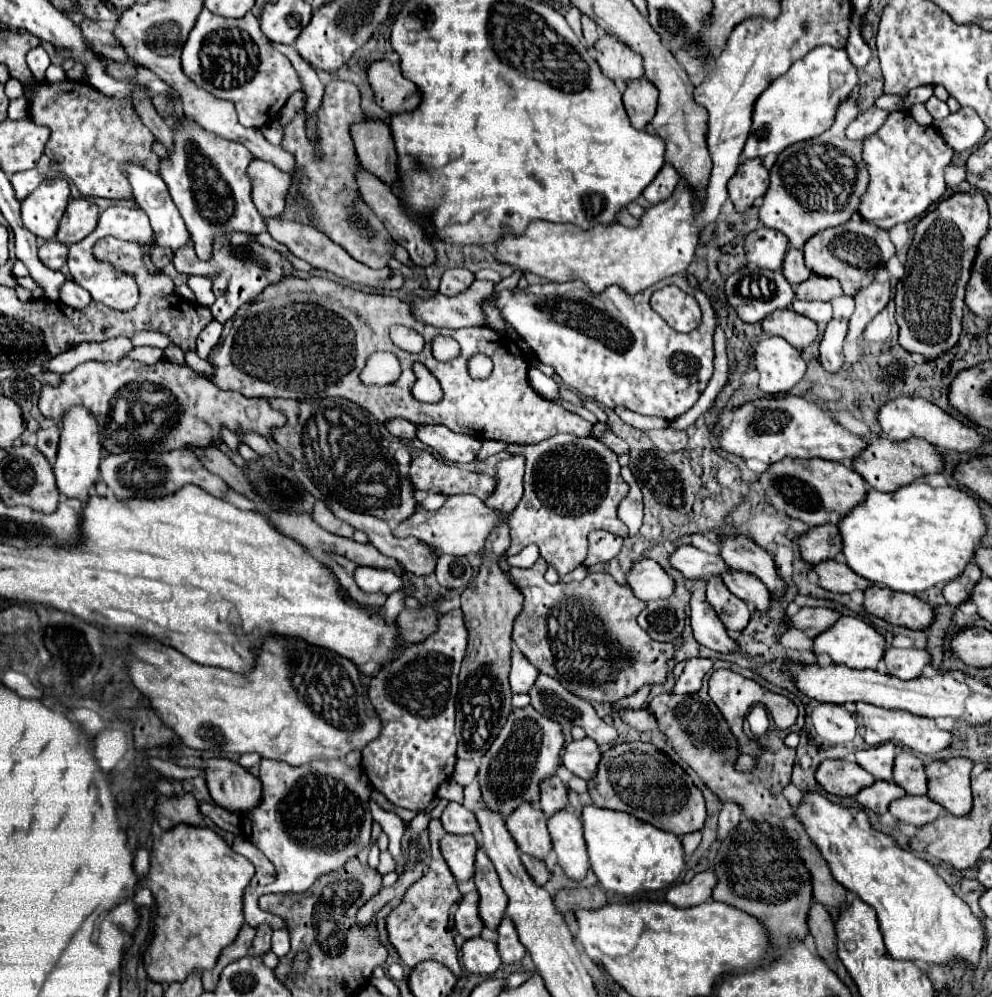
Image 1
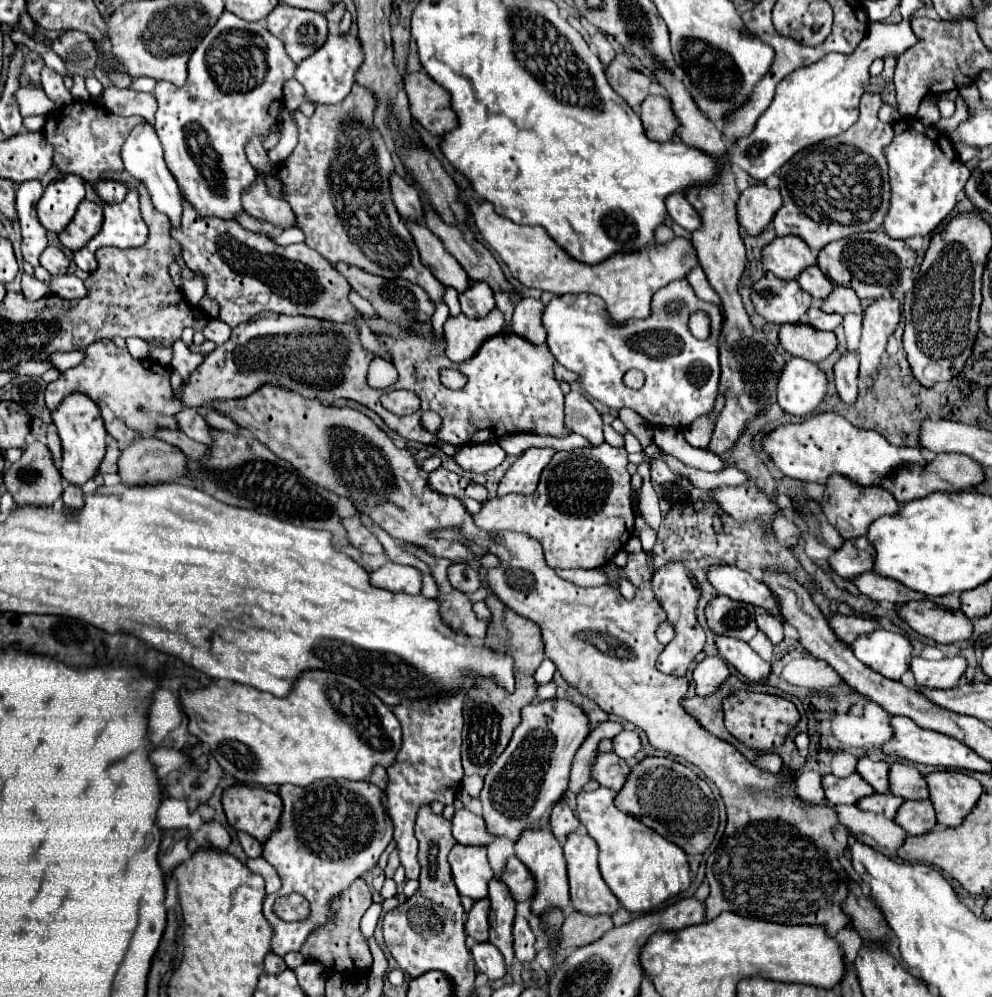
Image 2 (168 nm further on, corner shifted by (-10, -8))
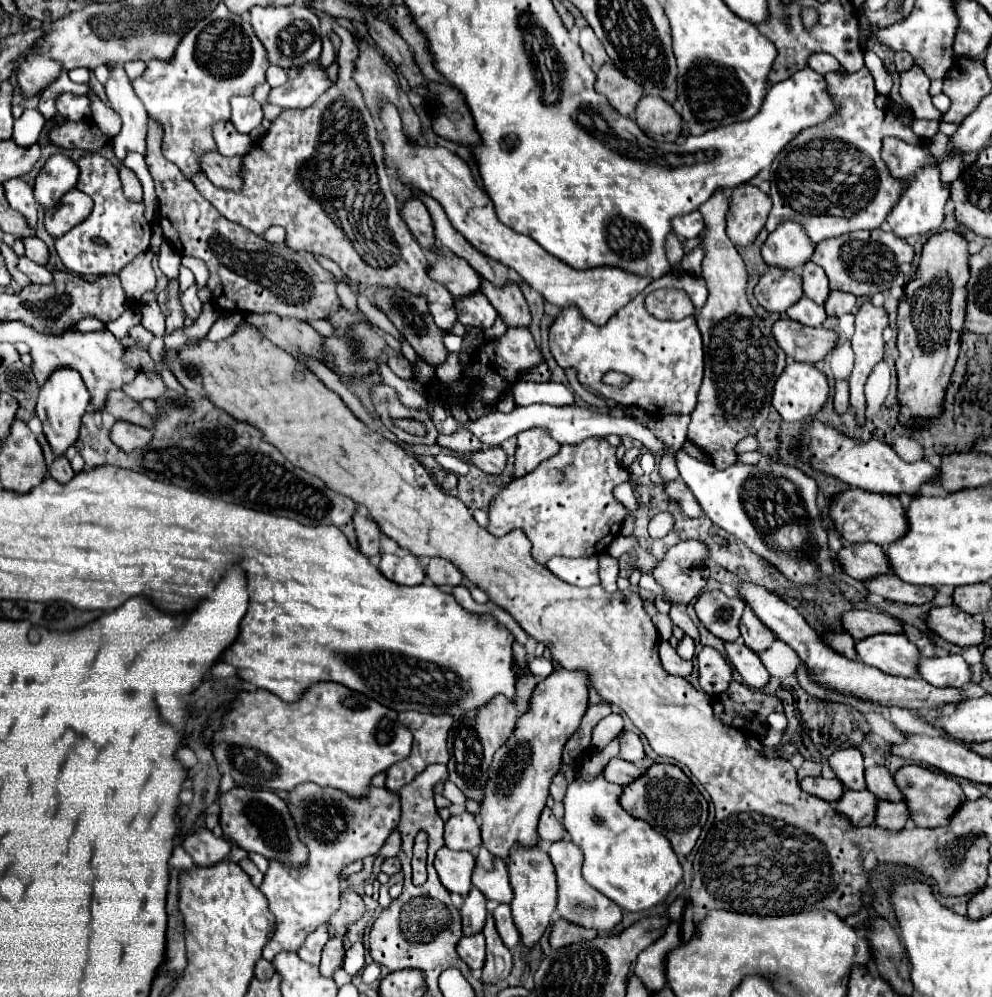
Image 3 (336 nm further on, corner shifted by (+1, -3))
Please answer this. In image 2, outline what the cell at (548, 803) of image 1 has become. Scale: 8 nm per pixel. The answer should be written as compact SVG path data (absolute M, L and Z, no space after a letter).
M559 800L551 812L551 832L555 838L565 840L571 832L579 828L579 820L575 818L573 810L567 806L565 800Z

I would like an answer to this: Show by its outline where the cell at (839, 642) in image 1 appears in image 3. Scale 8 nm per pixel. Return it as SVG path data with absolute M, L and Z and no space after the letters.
M870 635L856 643L858 659L866 665L872 665L888 675L900 677L918 677L916 663L920 659L918 649L904 635Z

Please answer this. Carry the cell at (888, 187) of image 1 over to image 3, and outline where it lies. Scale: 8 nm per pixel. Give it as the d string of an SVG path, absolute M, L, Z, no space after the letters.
M886 137L882 147L882 161L892 171L892 175L904 183L904 191L898 199L898 205L894 205L894 209L886 217L886 223L890 225L892 233L904 239L910 235L938 231L944 219L944 205L950 197L950 185L942 183L938 165L934 163L934 155L930 153L928 143L922 141L920 145L912 145L902 139Z

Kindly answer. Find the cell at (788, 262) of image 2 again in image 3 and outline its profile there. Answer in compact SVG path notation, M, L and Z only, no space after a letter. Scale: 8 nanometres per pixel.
M784 221L776 227L776 231L768 235L760 253L770 267L800 271L804 263L812 257L814 245L798 223Z

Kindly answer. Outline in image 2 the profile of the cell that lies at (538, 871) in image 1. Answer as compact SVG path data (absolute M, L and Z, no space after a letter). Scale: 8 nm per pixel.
M515 856L507 858L505 870L503 870L503 874L497 876L497 880L507 884L513 900L517 900L517 902L527 900L527 898L531 898L535 894L535 880L533 880L531 872Z

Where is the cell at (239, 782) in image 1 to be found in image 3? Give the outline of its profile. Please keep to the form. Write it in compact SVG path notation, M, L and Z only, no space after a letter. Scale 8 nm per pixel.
M234 787L228 793L222 793L218 803L220 803L220 827L228 839L238 843L238 847L242 847L244 851L260 853L266 859L278 859L284 865L302 867L306 863L308 849L298 839L286 801L282 801L276 793L264 789Z

